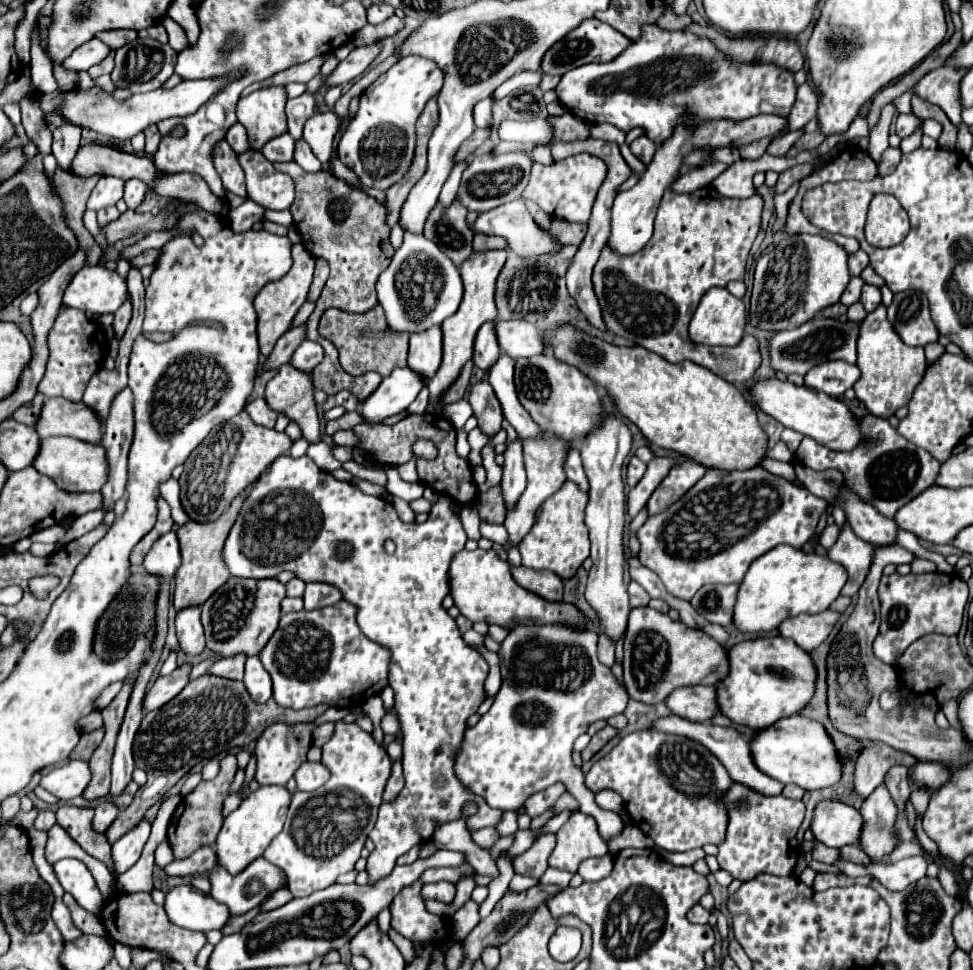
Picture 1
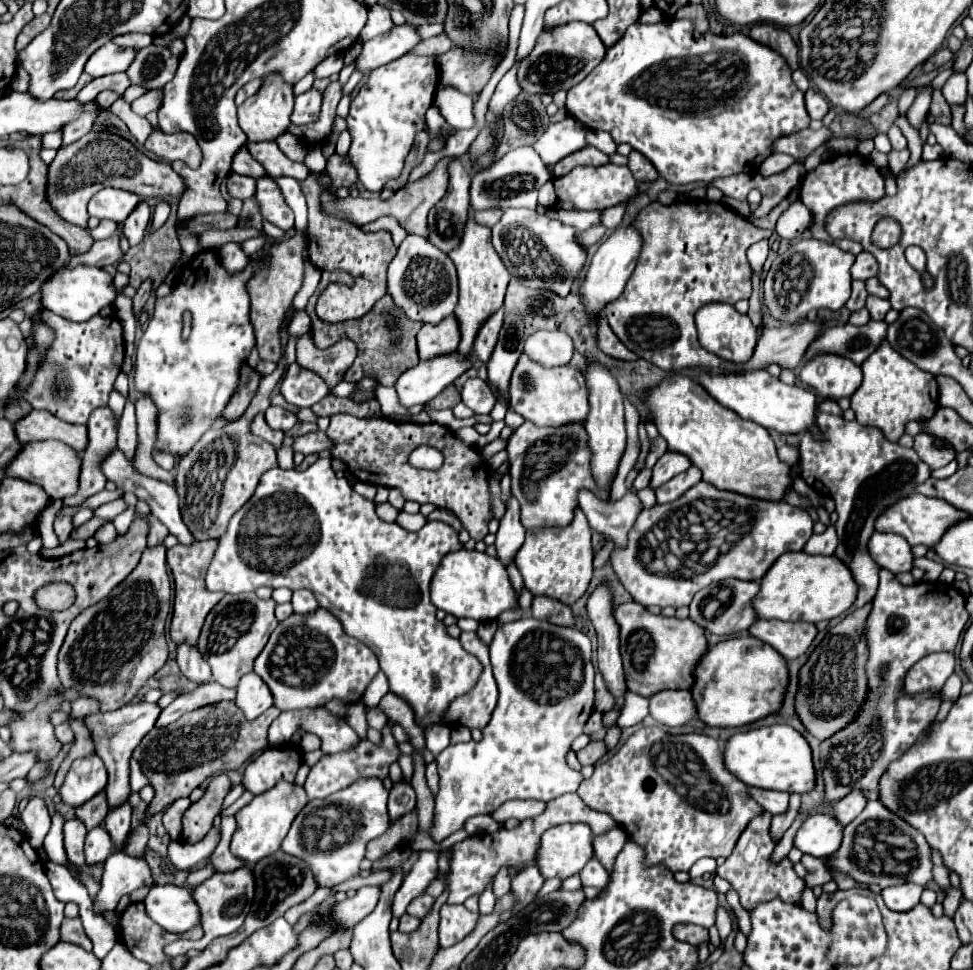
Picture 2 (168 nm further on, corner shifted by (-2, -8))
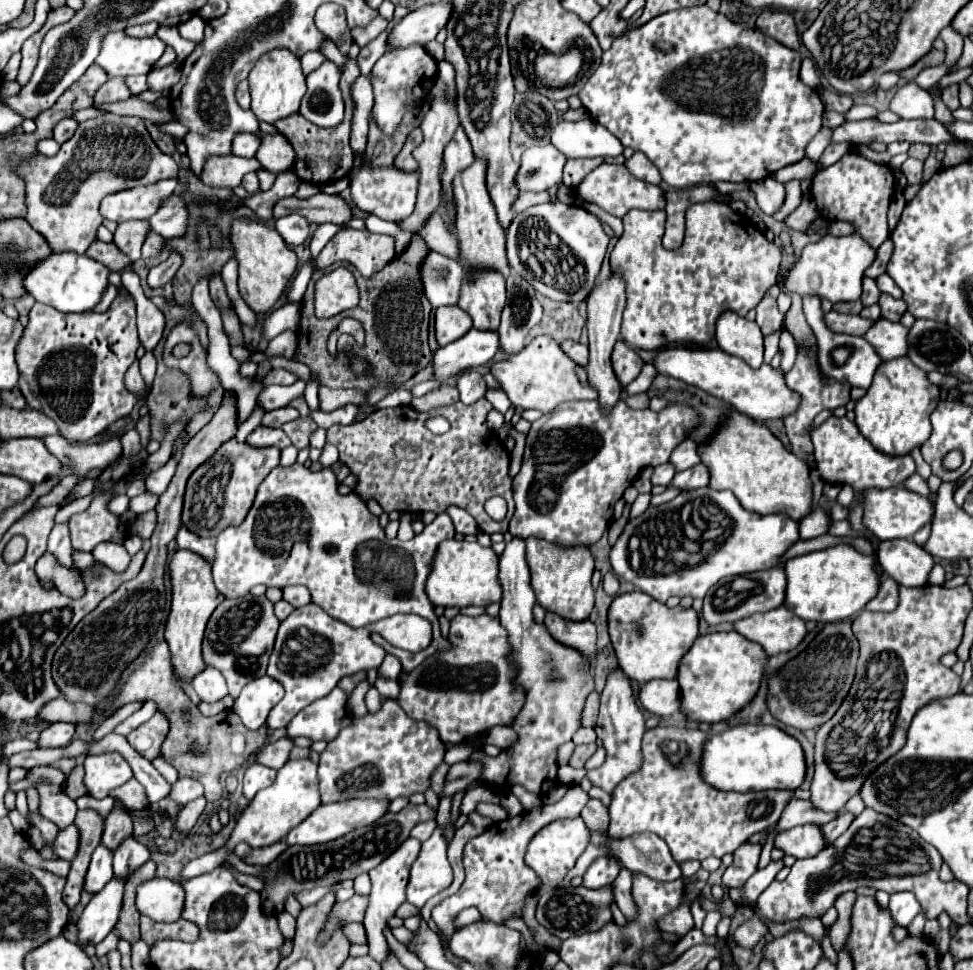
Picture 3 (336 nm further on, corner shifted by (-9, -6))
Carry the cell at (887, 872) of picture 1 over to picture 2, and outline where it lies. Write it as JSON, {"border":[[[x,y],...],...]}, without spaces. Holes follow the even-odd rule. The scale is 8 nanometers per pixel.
{"border":[[[897,884],[897,886],[883,888],[881,896],[883,896],[887,908],[891,908],[895,912],[907,912],[919,902],[921,892],[923,892],[923,888],[919,884]]]}

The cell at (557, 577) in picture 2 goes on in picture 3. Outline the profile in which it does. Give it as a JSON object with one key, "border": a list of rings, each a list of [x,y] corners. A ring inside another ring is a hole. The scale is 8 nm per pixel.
{"border":[[[528,538],[526,540],[526,560],[530,566],[530,584],[536,594],[536,602],[548,610],[558,614],[564,620],[588,620],[594,608],[594,590],[590,584],[594,572],[594,560],[588,548],[574,546],[562,548],[550,542]]]}

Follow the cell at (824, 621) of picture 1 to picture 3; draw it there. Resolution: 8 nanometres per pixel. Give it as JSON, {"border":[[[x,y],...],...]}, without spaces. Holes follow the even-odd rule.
{"border":[[[786,606],[736,620],[734,630],[746,640],[760,644],[768,656],[796,648],[806,636],[804,620],[796,618]]]}

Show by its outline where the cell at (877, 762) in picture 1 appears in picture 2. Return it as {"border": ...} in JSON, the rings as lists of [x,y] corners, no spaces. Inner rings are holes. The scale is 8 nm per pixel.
{"border":[[[849,792],[849,796],[841,798],[837,804],[835,804],[835,818],[841,822],[841,824],[849,824],[867,804],[867,798],[865,798],[865,792]]]}

